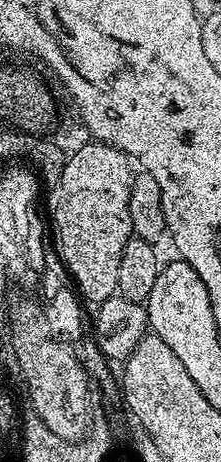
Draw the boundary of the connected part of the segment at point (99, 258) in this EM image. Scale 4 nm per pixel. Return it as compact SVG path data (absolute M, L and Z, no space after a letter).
M88 141L78 149L74 155L70 154L63 165L63 173L59 177L59 185L55 185L48 192L49 207L53 212L47 215L47 223L51 228L51 247L57 250L62 259L64 270L68 278L77 282L76 294L86 303L100 305L113 295L118 294L119 257L123 257L123 249L127 241L134 238L134 231L129 212L129 195L131 174L129 166L131 160L111 143Z

